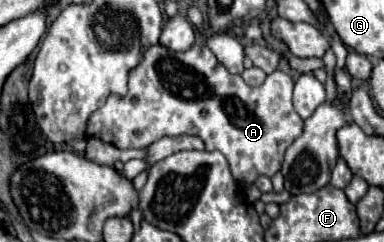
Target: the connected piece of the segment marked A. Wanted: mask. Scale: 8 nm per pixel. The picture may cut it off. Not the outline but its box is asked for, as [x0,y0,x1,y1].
[85,44,303,184]

